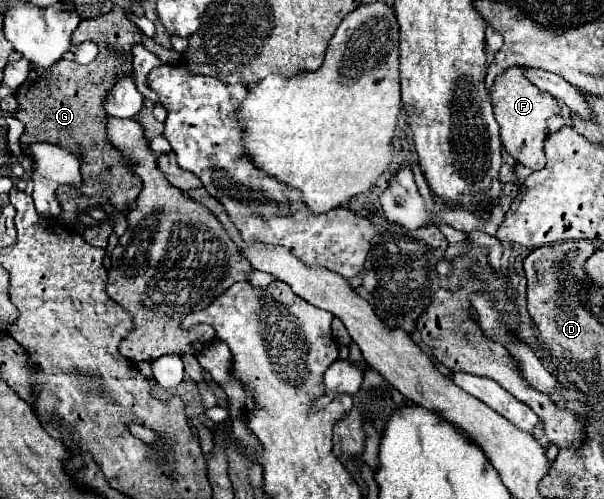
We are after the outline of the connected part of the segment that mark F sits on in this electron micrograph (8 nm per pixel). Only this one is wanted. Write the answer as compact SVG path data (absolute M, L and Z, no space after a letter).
M510 67L502 75L496 77L492 91L490 91L490 99L492 99L496 121L500 123L502 145L508 151L508 155L532 171L542 169L546 163L544 151L542 151L542 141L546 137L548 117L558 113L556 99L552 95L540 91L536 85L528 83L528 79L524 79L524 71L520 67Z

